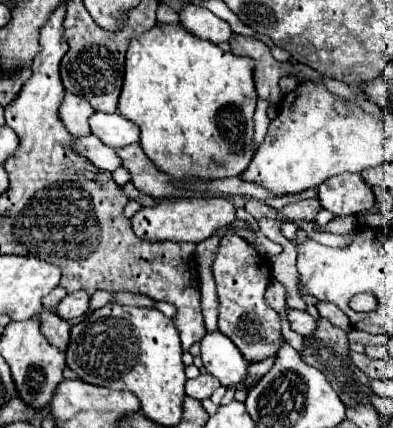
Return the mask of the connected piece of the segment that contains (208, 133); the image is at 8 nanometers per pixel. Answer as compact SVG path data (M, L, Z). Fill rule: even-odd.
M158 22L154 28L146 30L144 34L136 36L130 40L128 52L126 52L126 74L124 74L124 86L122 86L122 94L118 100L118 112L122 112L128 120L132 120L134 124L140 126L140 144L142 150L146 152L146 156L162 168L162 172L174 176L174 178L182 178L186 174L210 174L210 178L228 178L228 176L240 176L246 166L250 164L254 152L252 152L252 130L254 130L254 108L256 108L256 90L254 90L254 80L252 80L252 70L254 70L254 62L250 58L244 56L236 56L236 54L226 54L218 48L218 44L208 42L208 40L200 40L198 36L194 36L192 32L188 32L180 22L174 24L164 24Z

